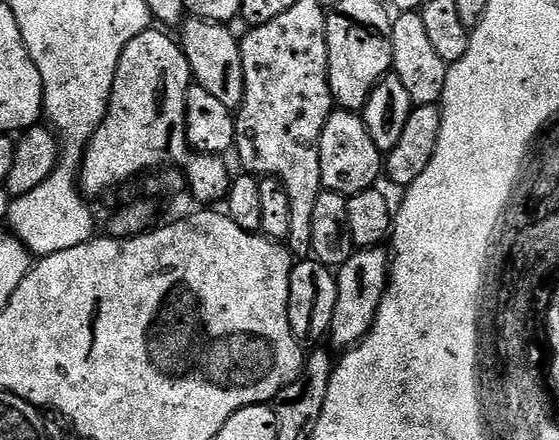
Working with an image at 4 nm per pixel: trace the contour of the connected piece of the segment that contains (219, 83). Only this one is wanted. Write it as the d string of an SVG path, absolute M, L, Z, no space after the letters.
M190 18L181 25L180 43L182 53L190 63L191 77L197 87L209 90L219 102L232 109L239 109L244 98L244 62L242 61L242 45L230 33L225 23L212 20Z

